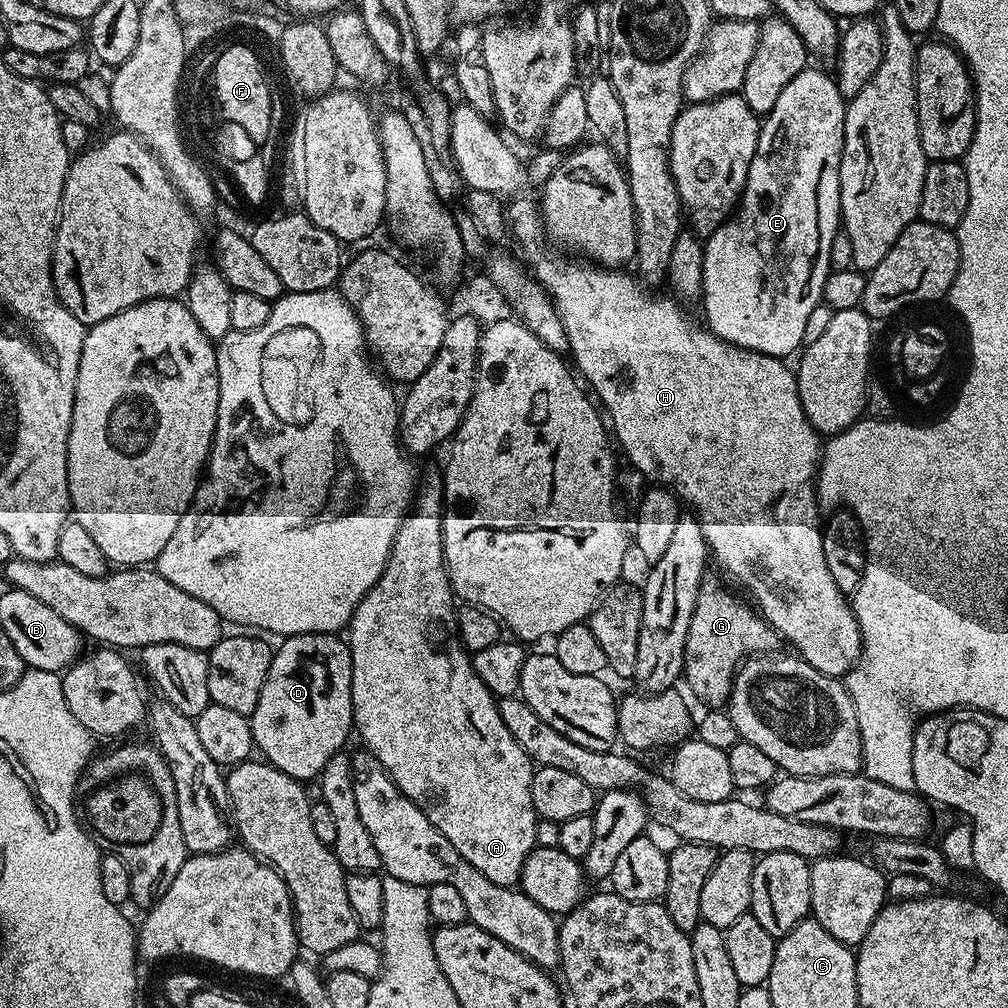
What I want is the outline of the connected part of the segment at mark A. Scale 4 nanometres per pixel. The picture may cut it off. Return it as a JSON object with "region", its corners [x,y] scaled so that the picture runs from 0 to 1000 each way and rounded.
{"region":[[[436,471],[425,472],[422,476],[420,473],[416,477],[409,503],[401,517],[397,519],[387,554],[375,577],[361,590],[359,597],[355,597],[349,610],[348,620],[343,627],[343,638],[349,647],[349,713],[352,725],[355,730],[357,726],[357,734],[361,737],[358,739],[364,746],[371,748],[375,756],[379,756],[379,760],[387,768],[387,772],[395,780],[398,788],[407,792],[407,796],[411,796],[411,800],[415,800],[415,804],[419,804],[419,808],[427,812],[429,818],[444,832],[446,839],[450,839],[450,843],[454,843],[454,847],[458,847],[458,851],[462,851],[462,855],[466,855],[466,859],[470,859],[470,863],[482,867],[482,871],[486,871],[486,875],[490,875],[495,881],[506,881],[515,878],[518,859],[524,848],[528,846],[528,842],[533,840],[532,814],[534,811],[530,804],[530,796],[526,792],[526,776],[530,759],[528,753],[518,744],[518,740],[510,736],[510,728],[502,724],[502,716],[498,716],[496,711],[493,691],[488,689],[482,677],[474,673],[468,660],[468,651],[457,639],[452,625],[453,606],[454,599],[450,594],[444,564],[440,562],[440,478]]]}

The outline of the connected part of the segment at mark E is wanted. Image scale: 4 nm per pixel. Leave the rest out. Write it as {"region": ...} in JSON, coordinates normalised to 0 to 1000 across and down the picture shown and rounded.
{"region":[[[809,65],[795,69],[792,77],[786,78],[776,93],[772,93],[772,101],[768,101],[768,109],[764,109],[757,116],[754,124],[752,145],[748,149],[748,157],[744,161],[742,176],[738,182],[738,190],[734,194],[732,205],[725,215],[719,218],[718,223],[708,232],[698,238],[698,259],[696,260],[696,303],[698,302],[698,317],[702,328],[712,335],[724,339],[733,345],[755,349],[761,353],[782,355],[782,352],[798,341],[797,331],[800,318],[807,307],[817,297],[817,285],[823,269],[823,240],[827,240],[827,232],[834,229],[833,216],[833,158],[837,148],[837,109],[839,100],[831,89],[828,78],[817,71],[813,71]]]}

